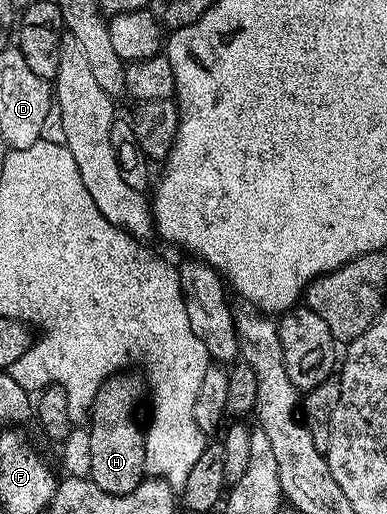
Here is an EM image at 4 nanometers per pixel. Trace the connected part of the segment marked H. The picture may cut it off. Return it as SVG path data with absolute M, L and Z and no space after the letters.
M117 373L100 386L96 400L92 402L87 431L90 437L90 478L98 489L111 495L125 495L144 482L146 476L145 428L136 424L136 407L146 399L146 383L139 374Z

